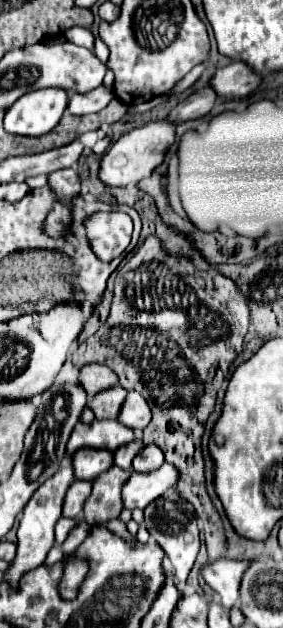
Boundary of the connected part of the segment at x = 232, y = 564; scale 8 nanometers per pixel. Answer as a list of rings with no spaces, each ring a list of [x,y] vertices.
[[[219,559],[203,571],[205,581],[219,593],[221,605],[227,611],[231,611],[231,607],[235,607],[235,603],[239,599],[239,583],[249,565],[251,565],[251,561],[247,561],[247,559],[243,559],[243,561]]]

